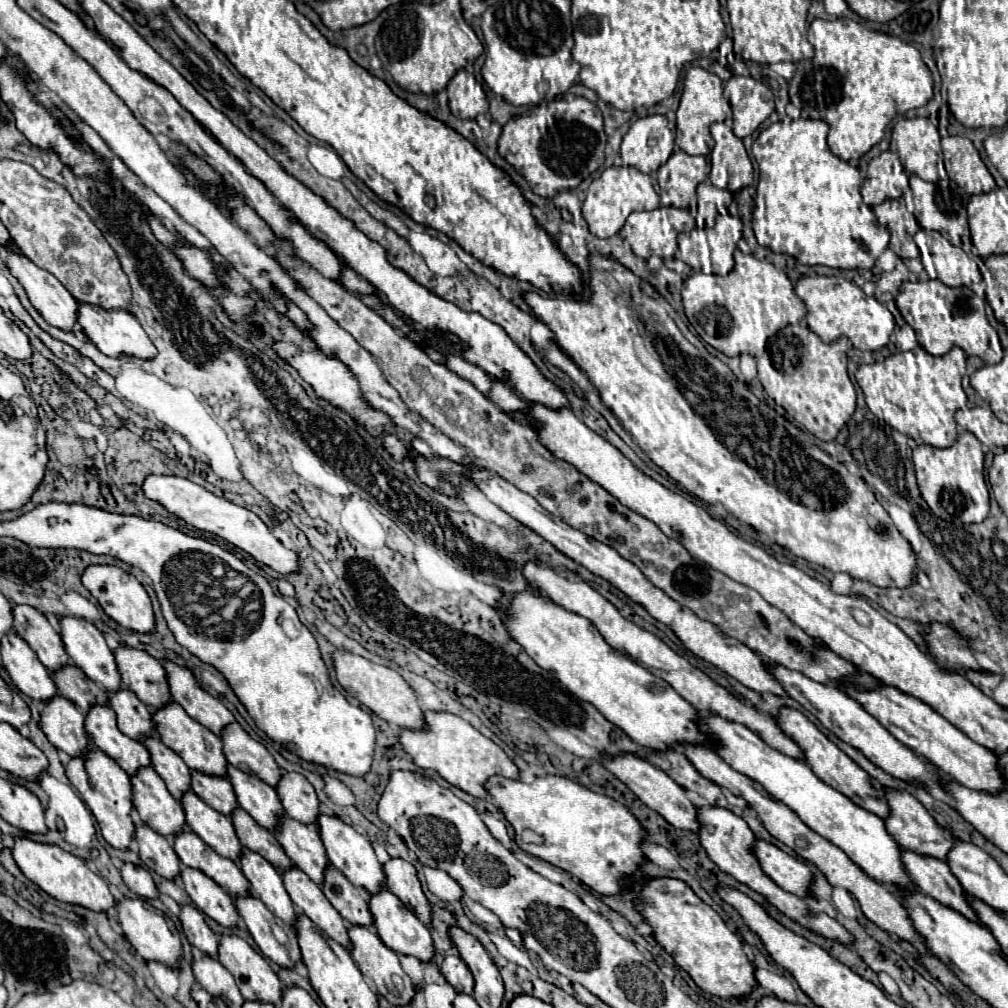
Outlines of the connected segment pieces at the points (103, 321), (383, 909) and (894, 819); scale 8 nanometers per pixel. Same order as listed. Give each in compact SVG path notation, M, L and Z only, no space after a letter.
M77 302L79 310L77 310L77 324L81 326L81 330L87 334L87 338L107 356L135 356L135 358L153 358L157 354L153 342L147 338L145 330L141 328L141 324L137 322L137 318L127 312L127 310L105 310L97 304L87 304L87 302Z
M381 890L379 894L371 896L371 902L369 902L369 908L375 916L375 928L379 932L379 938L391 948L395 950L397 954L409 954L409 956L415 956L417 960L421 962L431 962L433 956L435 956L435 948L433 948L433 938L431 938L431 932L429 928L419 922L415 918L415 914L411 914L411 910L407 910L403 906L403 902L391 892L391 890Z
M881 786L881 788L885 790L885 798L889 804L889 816L885 818L885 828L895 838L895 842L907 850L915 850L917 854L927 854L927 856L945 860L947 850L951 848L951 838L943 836L935 818L923 808L923 804L905 790L893 790L893 788L885 788L885 786Z

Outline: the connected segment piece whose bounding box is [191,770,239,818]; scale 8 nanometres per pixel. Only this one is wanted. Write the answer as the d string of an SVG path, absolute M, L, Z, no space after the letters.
M193 770L191 772L191 788L205 804L209 804L213 810L221 812L227 818L239 806L237 796L233 792L233 786L225 778L205 776L205 774Z

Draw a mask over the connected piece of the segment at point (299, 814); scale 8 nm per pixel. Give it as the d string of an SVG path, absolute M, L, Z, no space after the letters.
M295 772L285 774L277 786L277 794L289 818L309 826L315 824L317 818L321 816L315 788L301 774Z

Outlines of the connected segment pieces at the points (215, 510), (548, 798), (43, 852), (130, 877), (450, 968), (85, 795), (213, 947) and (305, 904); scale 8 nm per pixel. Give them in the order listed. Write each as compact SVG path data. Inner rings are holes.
M147 476L143 482L143 494L145 498L159 502L167 512L179 516L181 520L185 520L187 524L217 534L219 538L223 538L225 542L245 550L247 554L251 554L257 562L271 566L273 570L281 572L281 574L291 574L297 570L297 554L287 550L269 530L267 526L259 520L259 516L255 516L251 510L241 508L231 504L225 498L217 498L215 494L211 494L209 490L205 490L203 486L187 480L187 478L179 478L179 476Z
M547 774L547 776L537 776L531 784L527 784L523 780L491 776L485 782L485 790L491 796L491 800L497 804L499 812L513 826L515 842L521 850L577 876L585 886L589 886L591 890L595 890L599 894L607 894L607 896L617 894L619 880L627 874L633 874L637 870L637 866L645 860L645 854L641 852L641 842L645 840L645 828L637 822L637 818L617 800L603 796L603 794L595 794L593 790L589 790L569 778ZM525 828L539 834L541 844L525 844L521 840L521 834Z
M17 838L15 848L13 848L13 858L17 866L21 868L21 872L55 900L77 904L93 912L109 912L115 906L115 898L107 882L101 876L97 876L81 858L61 850L59 846L37 844L29 838Z
M125 864L123 870L123 880L127 884L127 888L137 894L139 898L145 898L145 900L153 900L159 896L157 892L157 886L149 874L149 870L141 868L141 866L135 866L135 864Z
M449 954L441 964L441 974L459 994L473 994L473 974L467 964L457 956Z
M89 750L85 758L73 758L67 766L67 778L77 788L79 796L85 800L89 810L99 822L103 838L117 850L127 850L131 840L135 838L135 822L133 822L133 790L129 776L119 768L113 758L107 758L101 750Z
M181 906L181 924L191 946L199 948L207 956L217 956L219 940L207 926L203 914L193 906Z
M291 868L283 872L283 884L297 908L303 910L307 918L311 918L329 938L341 944L347 950L353 950L353 944L347 934L347 922L327 900L323 890L299 868Z

